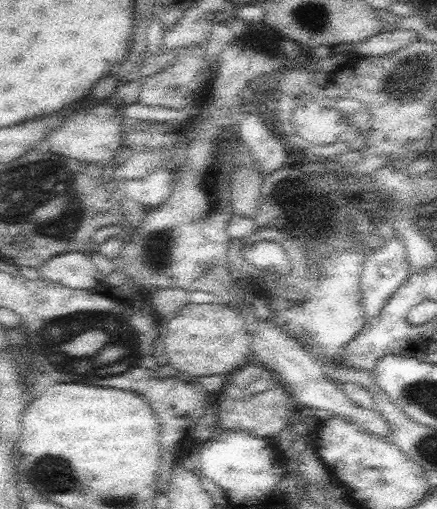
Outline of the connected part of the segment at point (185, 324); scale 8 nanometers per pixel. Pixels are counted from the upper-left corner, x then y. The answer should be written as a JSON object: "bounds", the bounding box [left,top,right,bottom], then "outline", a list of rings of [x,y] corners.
{"bounds":[162,303,253,376],"outline":[[[188,303],[175,314],[166,330],[162,338],[169,364],[190,376],[229,376],[245,367],[253,357],[252,336],[247,331],[243,316],[225,304]]]}

